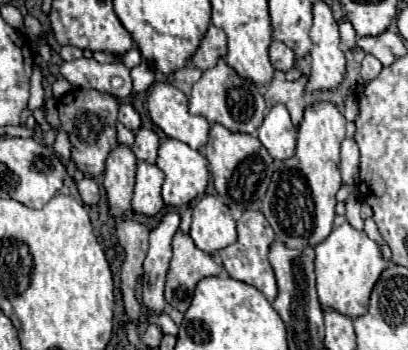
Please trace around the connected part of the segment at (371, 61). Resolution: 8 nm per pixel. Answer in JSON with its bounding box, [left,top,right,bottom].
[360,54,382,82]

